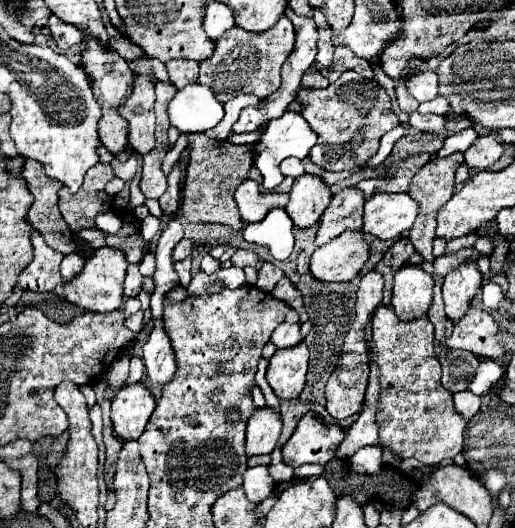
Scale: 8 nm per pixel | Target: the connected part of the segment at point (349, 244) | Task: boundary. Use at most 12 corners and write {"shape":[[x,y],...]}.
{"shape":[[362,231],[318,247],[318,281],[352,281],[368,259]]}

